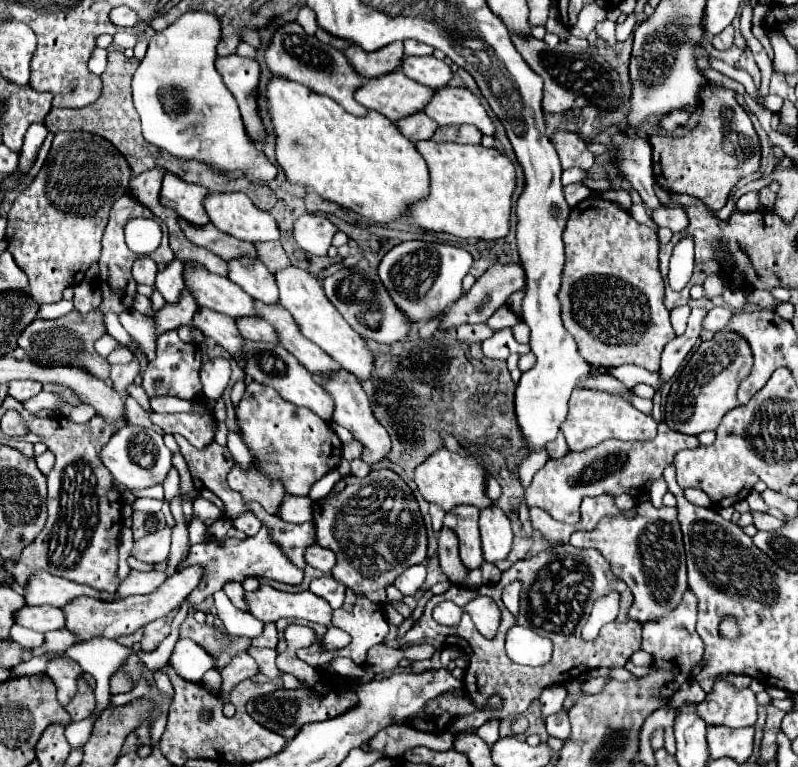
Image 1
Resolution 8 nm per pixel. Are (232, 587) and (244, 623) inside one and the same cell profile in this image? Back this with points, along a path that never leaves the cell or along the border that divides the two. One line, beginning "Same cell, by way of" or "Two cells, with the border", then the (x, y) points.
Two cells, with the border (222, 590), (228, 596), (228, 599), (230, 599), (230, 601), (238, 609), (248, 612)

